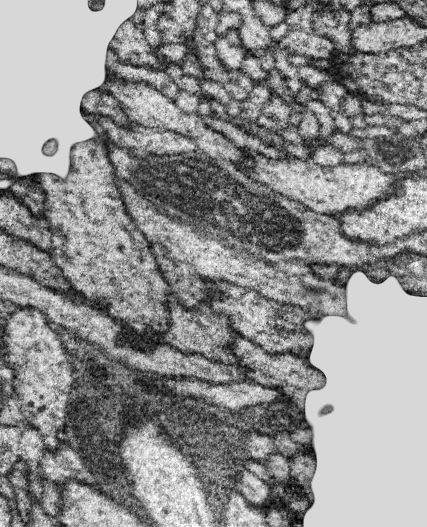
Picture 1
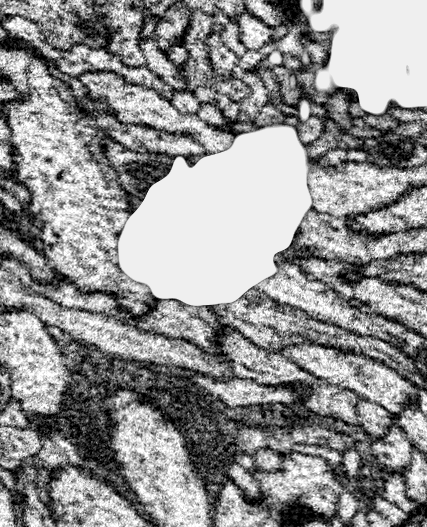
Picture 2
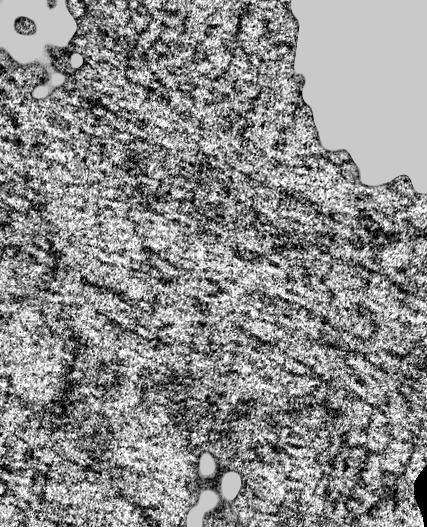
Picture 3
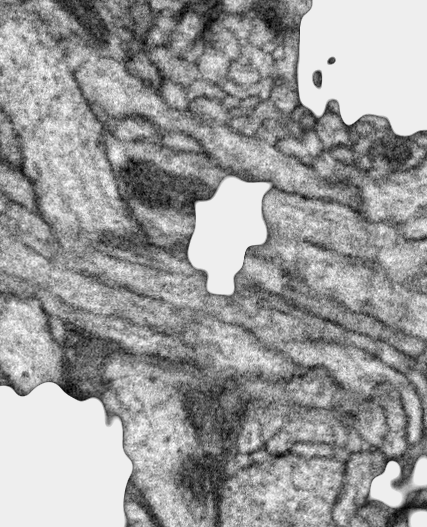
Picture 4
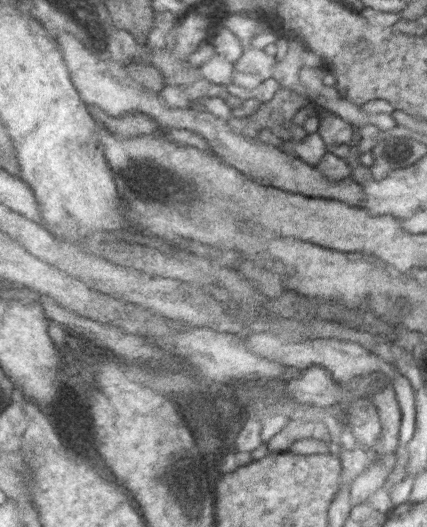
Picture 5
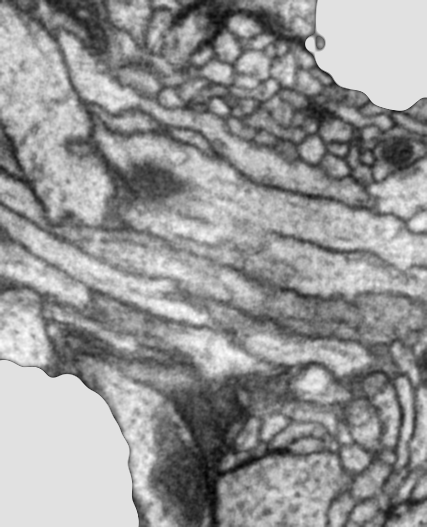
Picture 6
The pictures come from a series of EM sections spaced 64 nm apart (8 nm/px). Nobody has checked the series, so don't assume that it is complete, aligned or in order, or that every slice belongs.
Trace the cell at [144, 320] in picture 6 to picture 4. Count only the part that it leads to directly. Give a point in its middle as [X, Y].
[231, 349]

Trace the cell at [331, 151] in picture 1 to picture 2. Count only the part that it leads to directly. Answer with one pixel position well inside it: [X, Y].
[335, 157]

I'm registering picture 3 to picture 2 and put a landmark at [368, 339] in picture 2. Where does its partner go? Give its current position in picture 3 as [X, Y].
[370, 346]

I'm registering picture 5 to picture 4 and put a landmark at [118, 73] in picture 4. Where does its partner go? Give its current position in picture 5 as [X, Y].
[119, 75]

